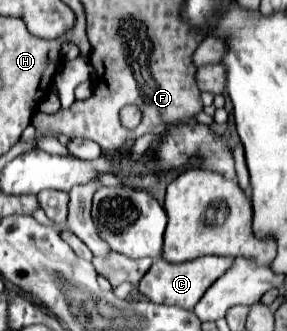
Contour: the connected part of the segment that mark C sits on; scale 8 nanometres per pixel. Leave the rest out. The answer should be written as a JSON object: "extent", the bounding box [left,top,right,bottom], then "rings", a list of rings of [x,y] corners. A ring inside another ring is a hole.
{"extent":[139,256,233,310],"rings":[[[203,256],[191,262],[183,264],[169,264],[165,260],[155,260],[149,272],[143,276],[139,282],[139,290],[145,292],[151,300],[159,300],[159,304],[169,304],[169,306],[181,306],[185,310],[193,310],[199,298],[205,294],[205,290],[233,264],[231,258],[221,258],[221,256]]]}

